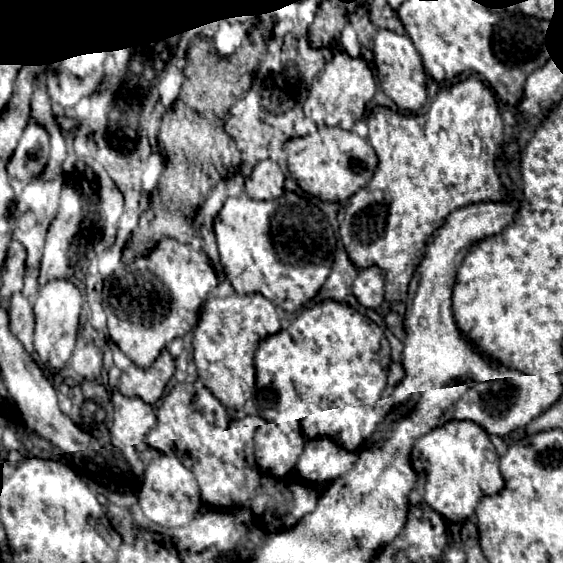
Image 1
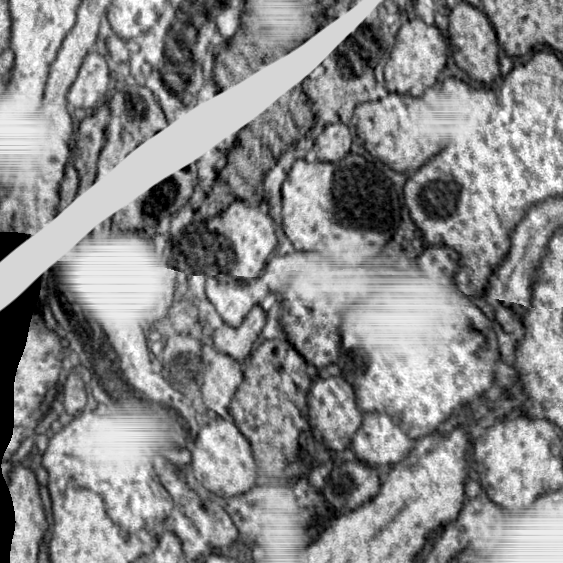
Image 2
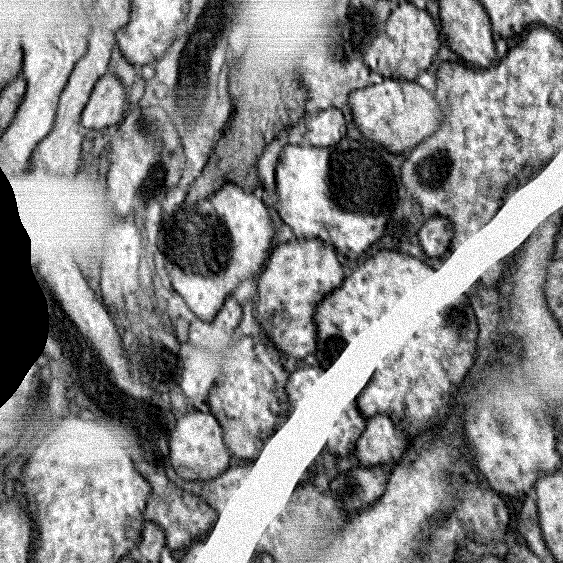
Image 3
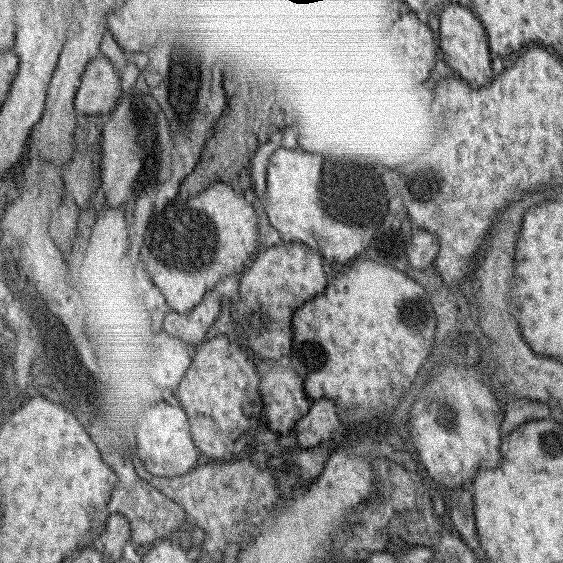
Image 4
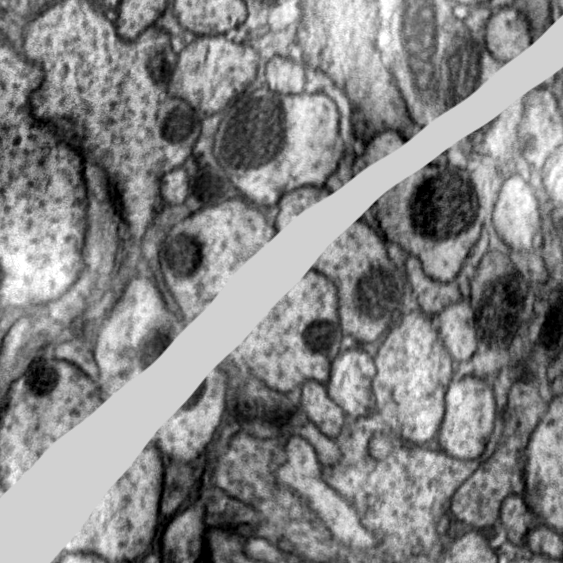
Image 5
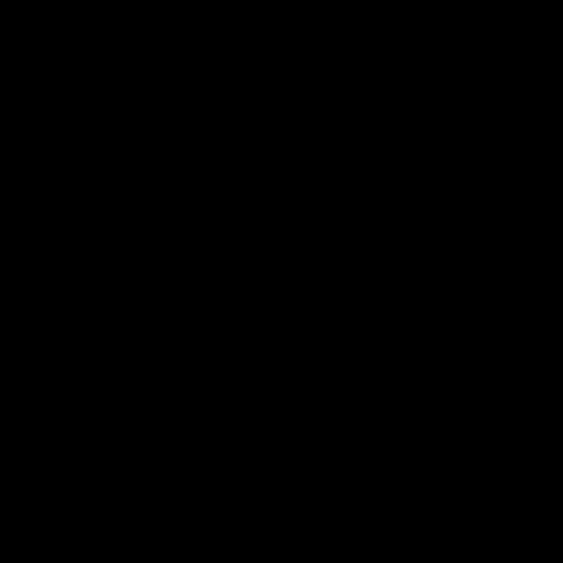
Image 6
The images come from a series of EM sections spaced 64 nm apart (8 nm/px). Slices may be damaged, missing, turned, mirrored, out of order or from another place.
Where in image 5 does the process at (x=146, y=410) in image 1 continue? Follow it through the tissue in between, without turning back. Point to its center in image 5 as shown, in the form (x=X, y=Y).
(x=456, y=325)

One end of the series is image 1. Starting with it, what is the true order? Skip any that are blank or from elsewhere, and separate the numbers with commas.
1, 2, 3, 4, 5

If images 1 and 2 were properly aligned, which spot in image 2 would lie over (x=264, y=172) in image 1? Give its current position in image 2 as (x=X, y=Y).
(x=333, y=136)

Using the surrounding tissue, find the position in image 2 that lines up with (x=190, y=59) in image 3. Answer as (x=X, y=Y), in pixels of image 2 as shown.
(x=175, y=36)

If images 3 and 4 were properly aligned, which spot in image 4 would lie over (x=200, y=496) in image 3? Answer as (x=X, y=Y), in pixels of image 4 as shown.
(x=167, y=493)

